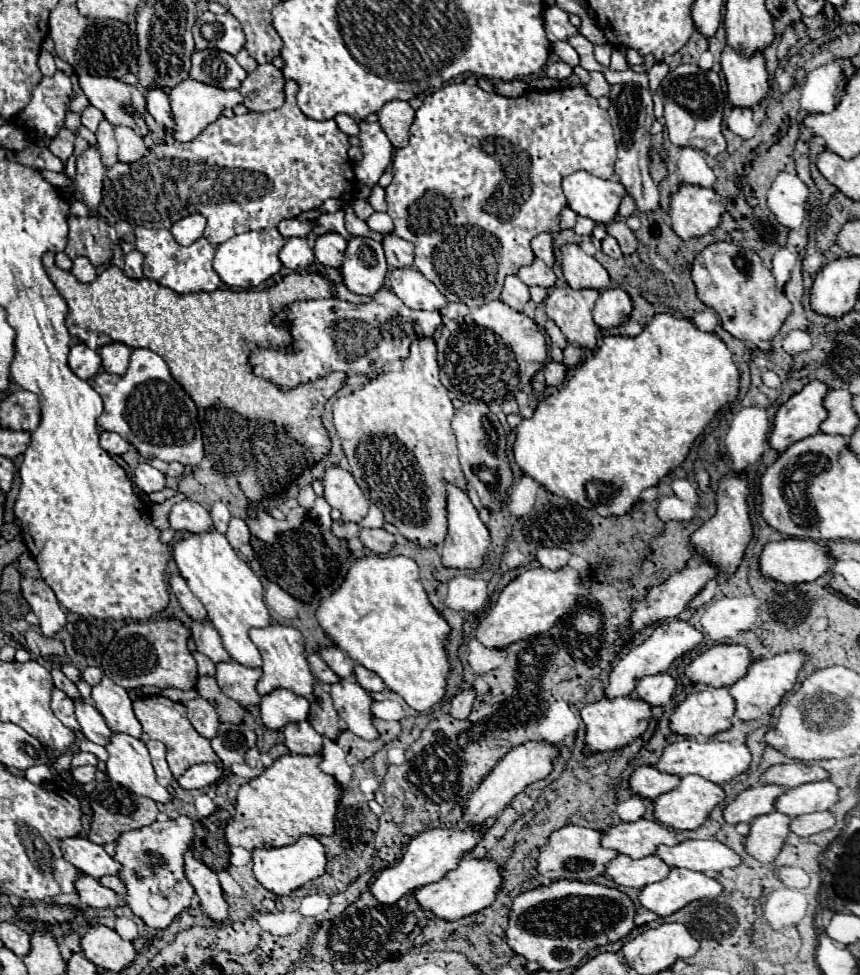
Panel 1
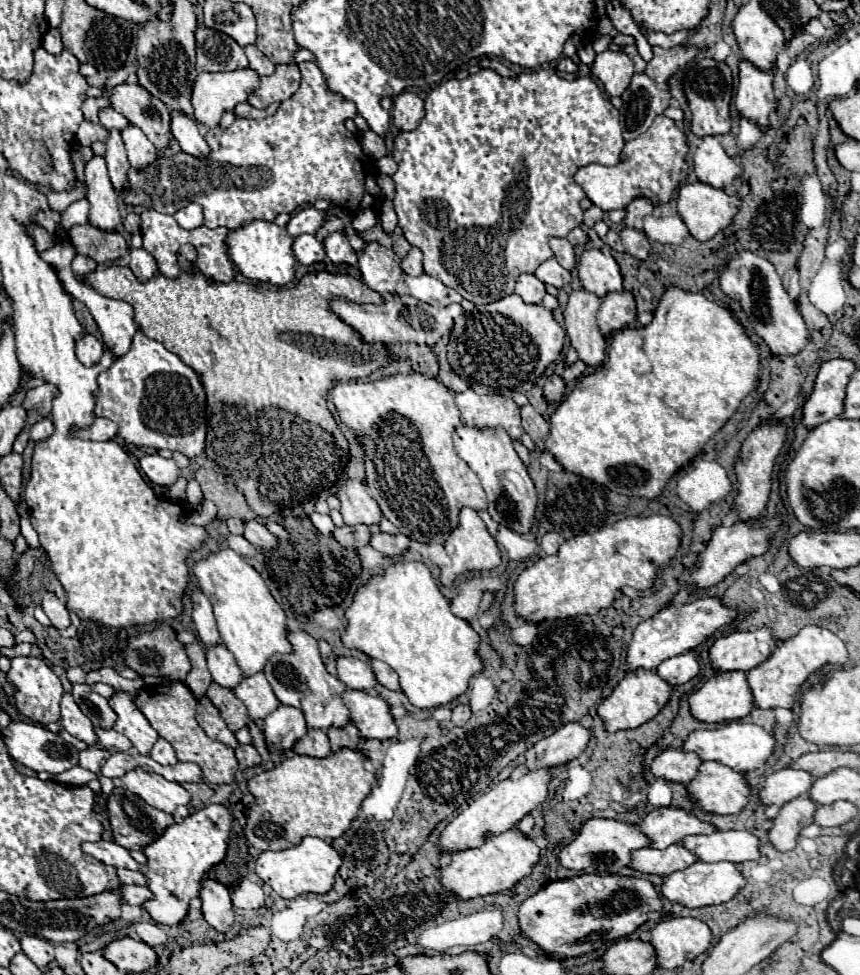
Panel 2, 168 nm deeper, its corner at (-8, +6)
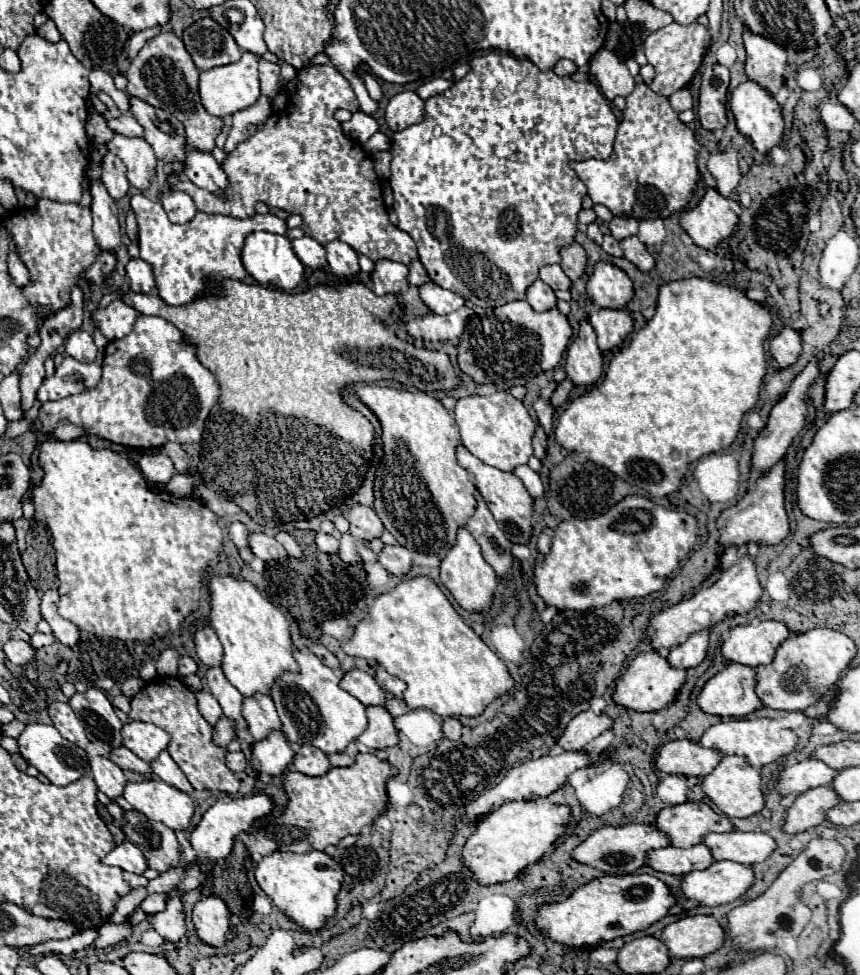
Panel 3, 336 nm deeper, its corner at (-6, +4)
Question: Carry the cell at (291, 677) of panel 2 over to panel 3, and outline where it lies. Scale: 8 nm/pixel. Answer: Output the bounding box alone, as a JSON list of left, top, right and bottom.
[271,650,367,754]

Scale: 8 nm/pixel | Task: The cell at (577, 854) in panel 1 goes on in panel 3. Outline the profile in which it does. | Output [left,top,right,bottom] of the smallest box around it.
[573,824,669,874]

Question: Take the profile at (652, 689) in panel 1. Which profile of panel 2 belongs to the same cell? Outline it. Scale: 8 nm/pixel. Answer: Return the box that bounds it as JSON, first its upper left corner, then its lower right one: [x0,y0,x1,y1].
[657,650,699,686]

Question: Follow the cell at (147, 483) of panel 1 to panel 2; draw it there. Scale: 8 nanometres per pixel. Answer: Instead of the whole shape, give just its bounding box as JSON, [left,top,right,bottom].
[141,454,179,486]

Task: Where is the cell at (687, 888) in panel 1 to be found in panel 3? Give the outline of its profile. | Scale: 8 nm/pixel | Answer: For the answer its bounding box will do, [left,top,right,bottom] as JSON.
[681,862,753,906]

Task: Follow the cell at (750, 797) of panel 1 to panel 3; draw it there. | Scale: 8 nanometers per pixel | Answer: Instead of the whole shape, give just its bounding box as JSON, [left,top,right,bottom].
[775,758,837,796]

